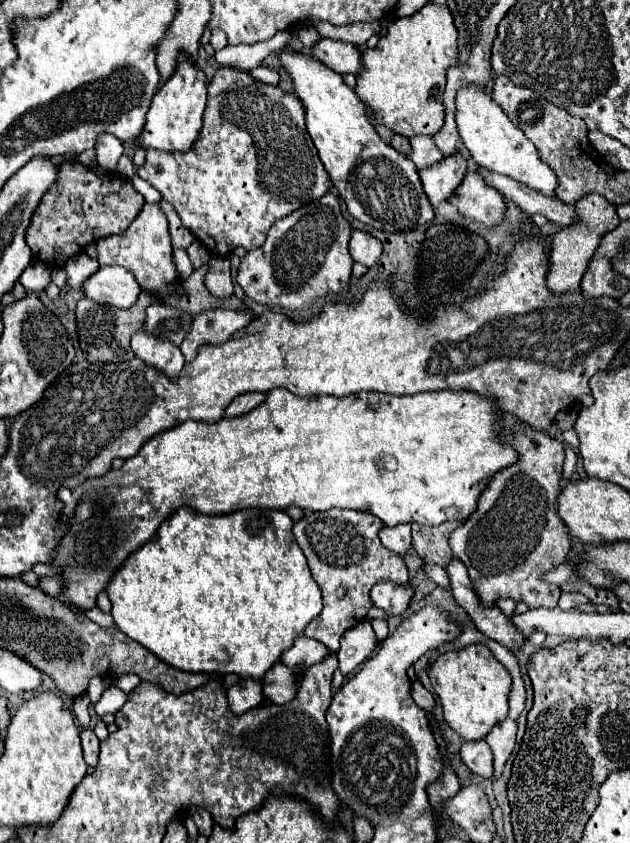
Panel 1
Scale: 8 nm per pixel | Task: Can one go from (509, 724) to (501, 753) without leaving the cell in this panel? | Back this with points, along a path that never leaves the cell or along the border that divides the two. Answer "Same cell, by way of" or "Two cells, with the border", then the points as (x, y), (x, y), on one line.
Same cell, by way of (503, 739)

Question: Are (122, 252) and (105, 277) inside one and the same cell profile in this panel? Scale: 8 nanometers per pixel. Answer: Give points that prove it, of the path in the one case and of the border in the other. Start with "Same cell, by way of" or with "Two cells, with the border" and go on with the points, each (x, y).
Two cells, with the border (100, 266), (121, 266), (125, 269), (129, 269), (129, 271), (132, 271), (133, 275), (135, 275), (137, 283), (139, 283), (142, 289)

